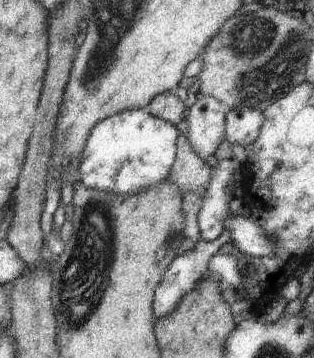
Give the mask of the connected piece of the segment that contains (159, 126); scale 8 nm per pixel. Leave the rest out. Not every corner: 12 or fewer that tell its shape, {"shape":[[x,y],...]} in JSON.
{"shape":[[146,113],[96,123],[76,170],[136,195],[169,177],[180,131]]}

